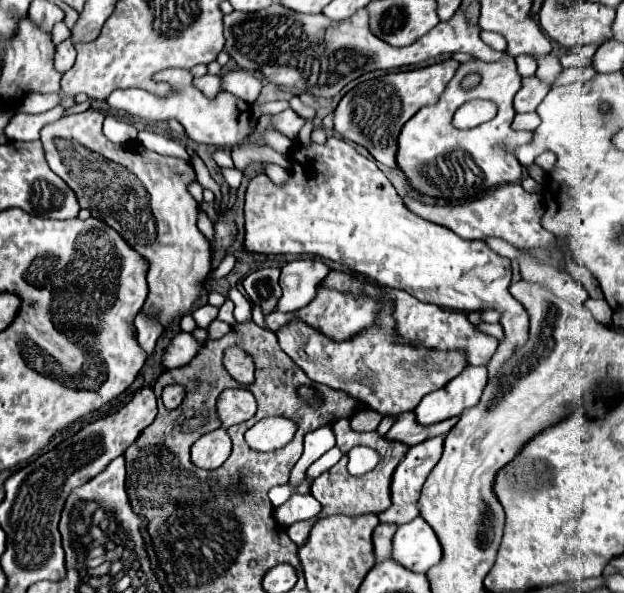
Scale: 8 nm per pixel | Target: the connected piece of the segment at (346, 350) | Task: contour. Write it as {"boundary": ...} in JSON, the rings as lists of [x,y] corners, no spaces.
{"boundary":[[[383,302],[375,324],[351,336],[349,340],[335,342],[319,330],[307,326],[299,318],[293,318],[277,332],[281,348],[291,356],[295,364],[317,384],[343,390],[353,398],[365,402],[369,410],[361,410],[351,418],[351,428],[357,432],[371,432],[379,426],[383,416],[397,416],[411,412],[425,394],[443,388],[451,378],[459,376],[467,366],[463,350],[447,350],[443,354],[429,352],[425,346],[403,342],[397,336],[393,320],[393,304]]]}

